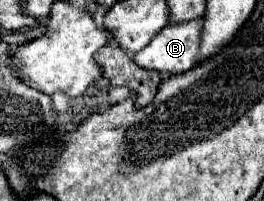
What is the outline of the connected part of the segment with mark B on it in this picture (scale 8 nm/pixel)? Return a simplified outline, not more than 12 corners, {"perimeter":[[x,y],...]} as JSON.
{"perimeter":[[203,17],[167,25],[135,53],[163,75],[195,65]]}

